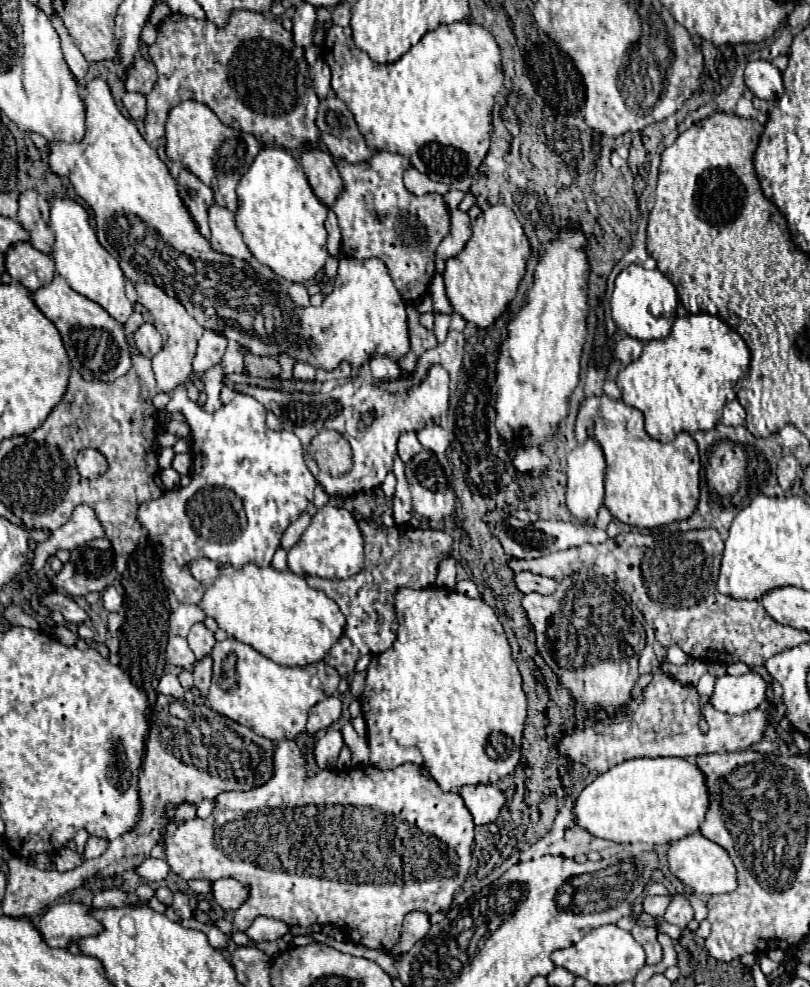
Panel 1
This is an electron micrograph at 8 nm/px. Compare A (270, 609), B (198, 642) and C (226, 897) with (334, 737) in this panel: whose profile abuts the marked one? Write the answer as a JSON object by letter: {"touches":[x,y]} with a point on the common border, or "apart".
{"A":"apart","B":"apart","C":"apart"}

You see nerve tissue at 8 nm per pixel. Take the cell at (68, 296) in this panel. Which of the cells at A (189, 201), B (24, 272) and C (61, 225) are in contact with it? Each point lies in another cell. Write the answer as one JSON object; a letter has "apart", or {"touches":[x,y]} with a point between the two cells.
{"A":"apart","B":{"touches":[44,285]},"C":{"touches":[89,299]}}

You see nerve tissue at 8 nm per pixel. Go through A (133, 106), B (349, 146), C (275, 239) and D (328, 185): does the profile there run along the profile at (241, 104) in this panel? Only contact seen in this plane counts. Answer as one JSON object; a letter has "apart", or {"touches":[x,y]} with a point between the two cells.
{"A":{"touches":[146,106]},"B":{"touches":[316,125]},"C":{"touches":[276,146]},"D":{"touches":[310,146]}}

